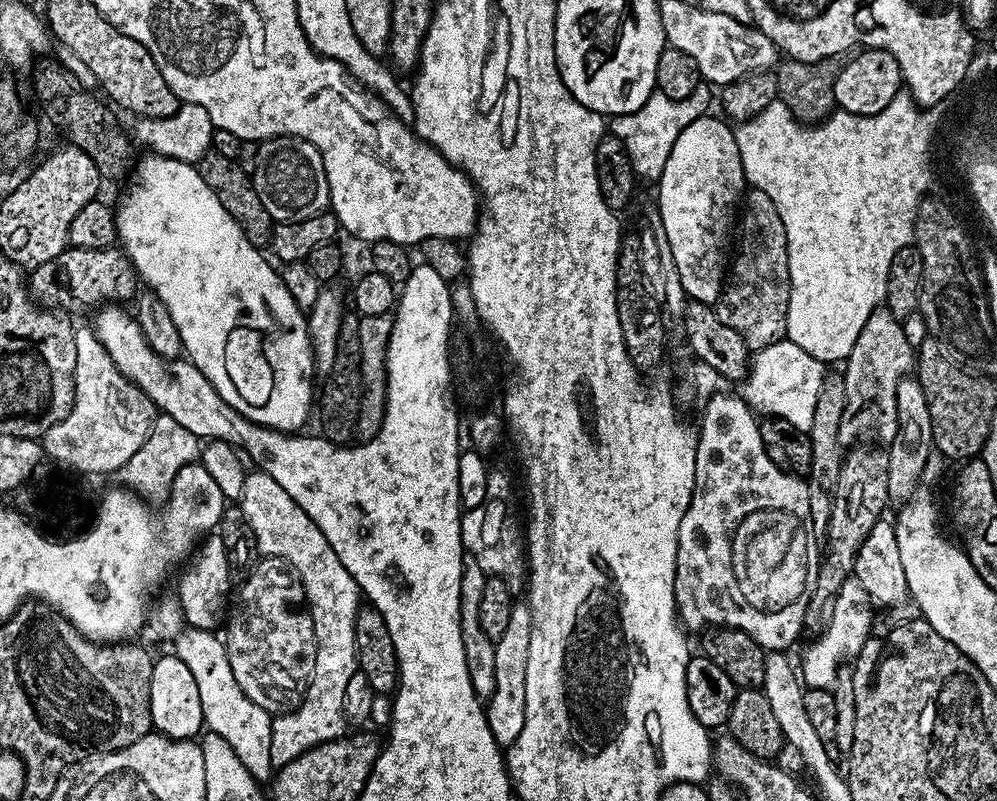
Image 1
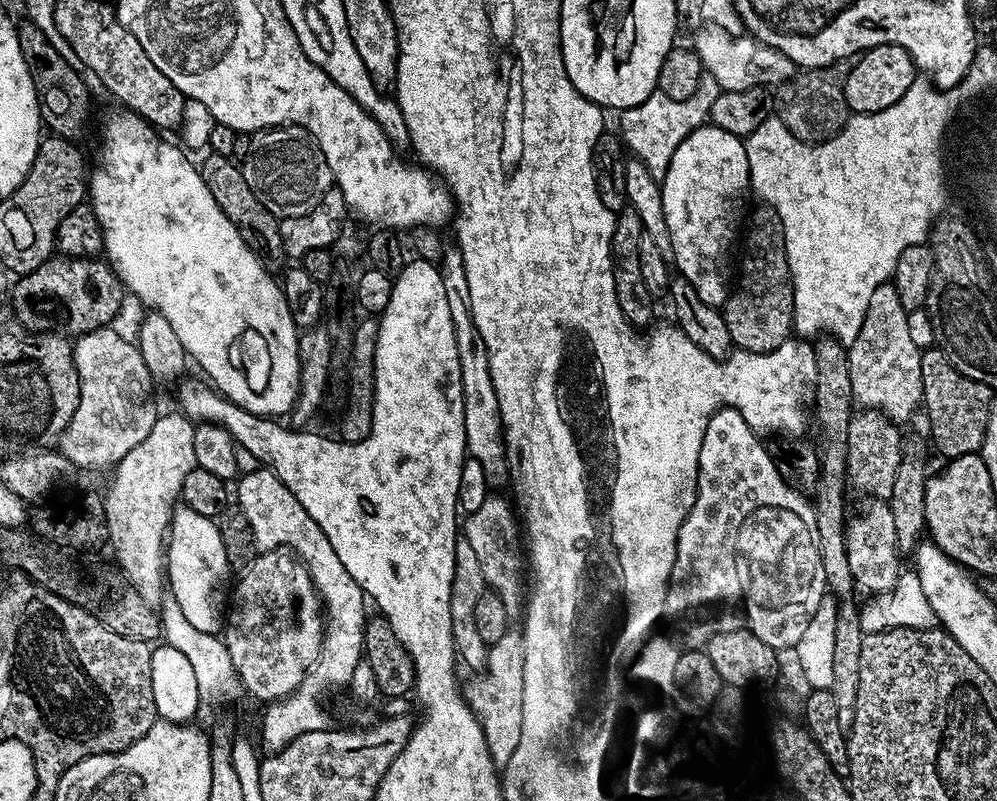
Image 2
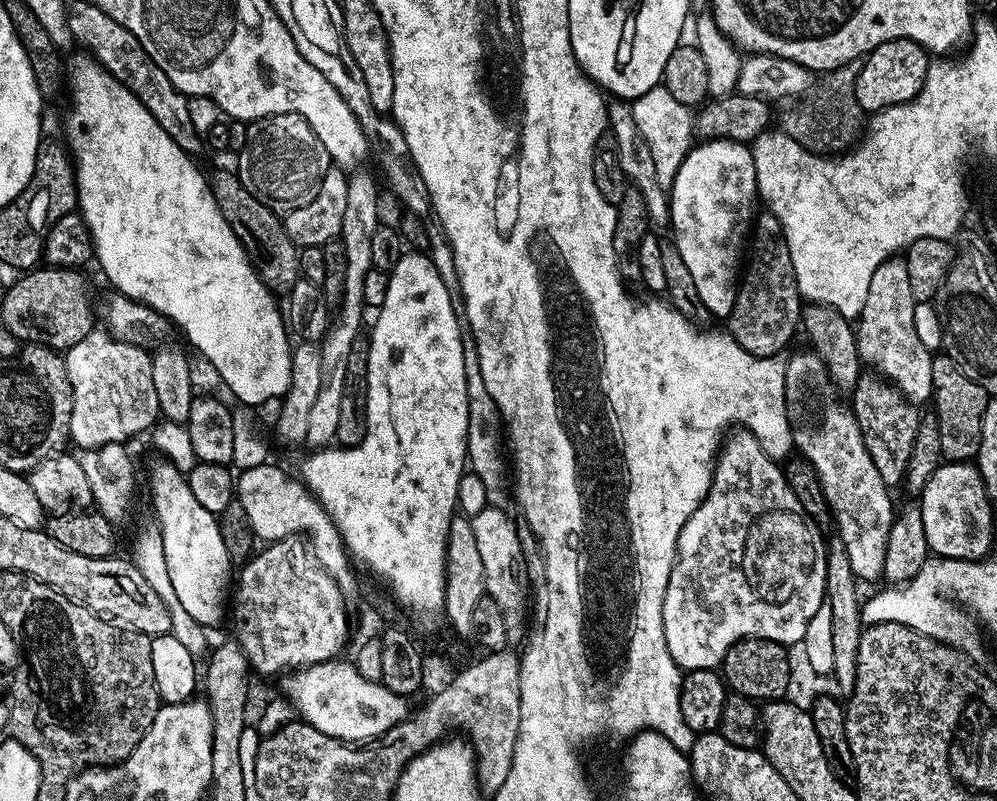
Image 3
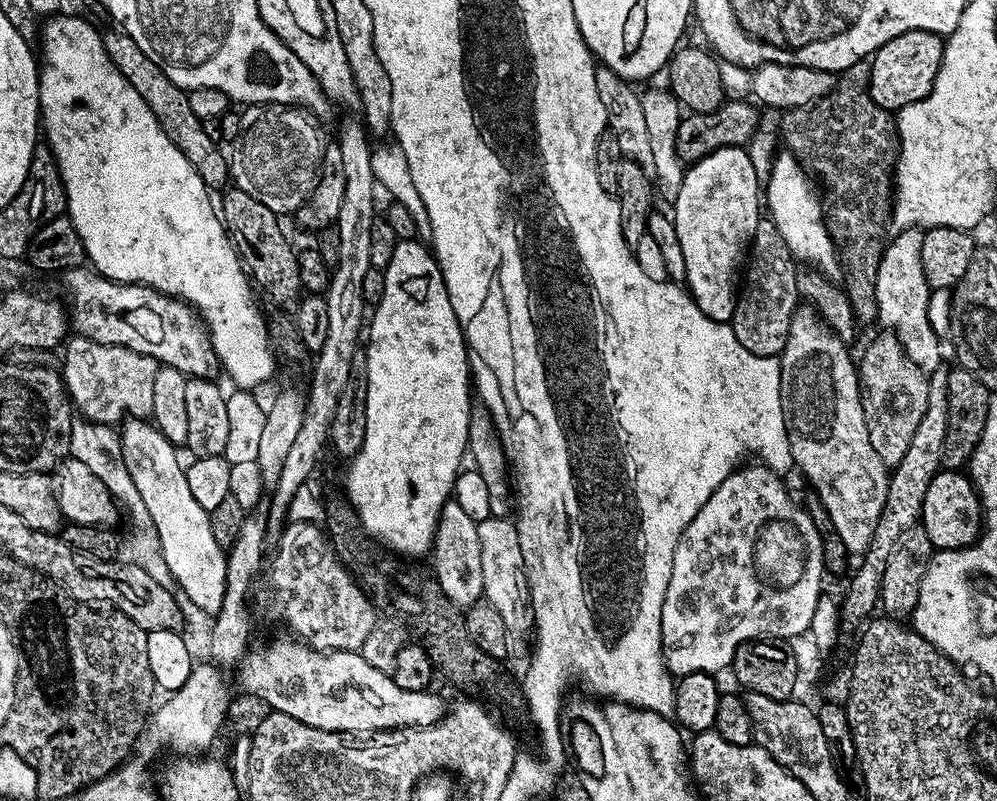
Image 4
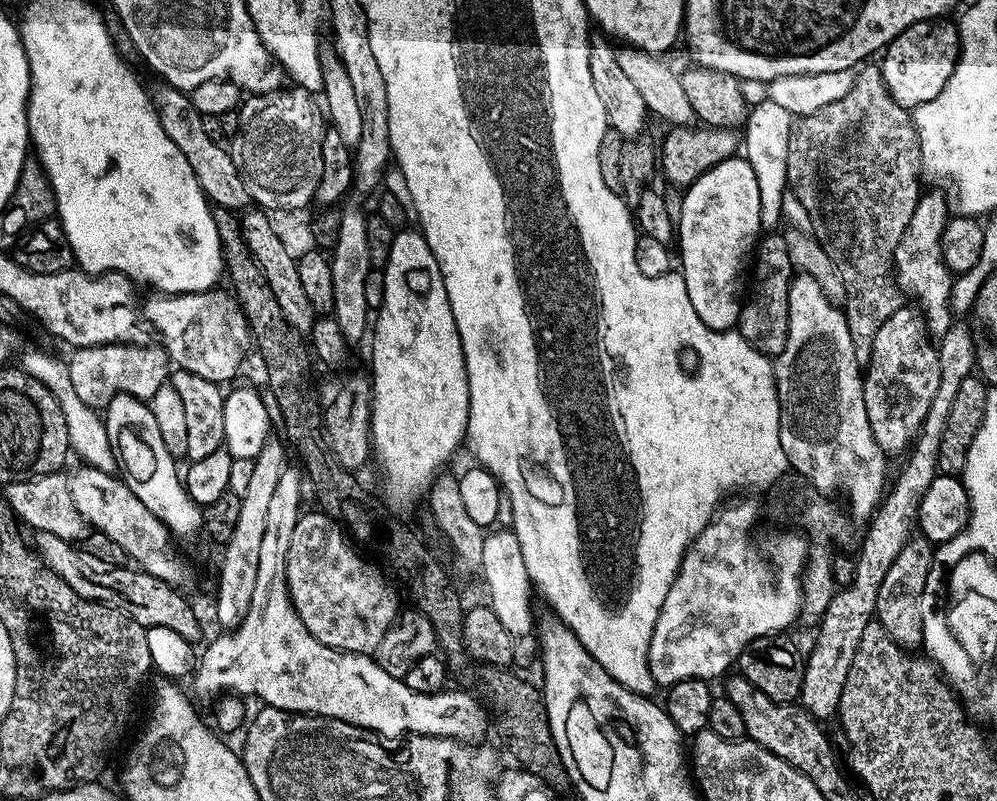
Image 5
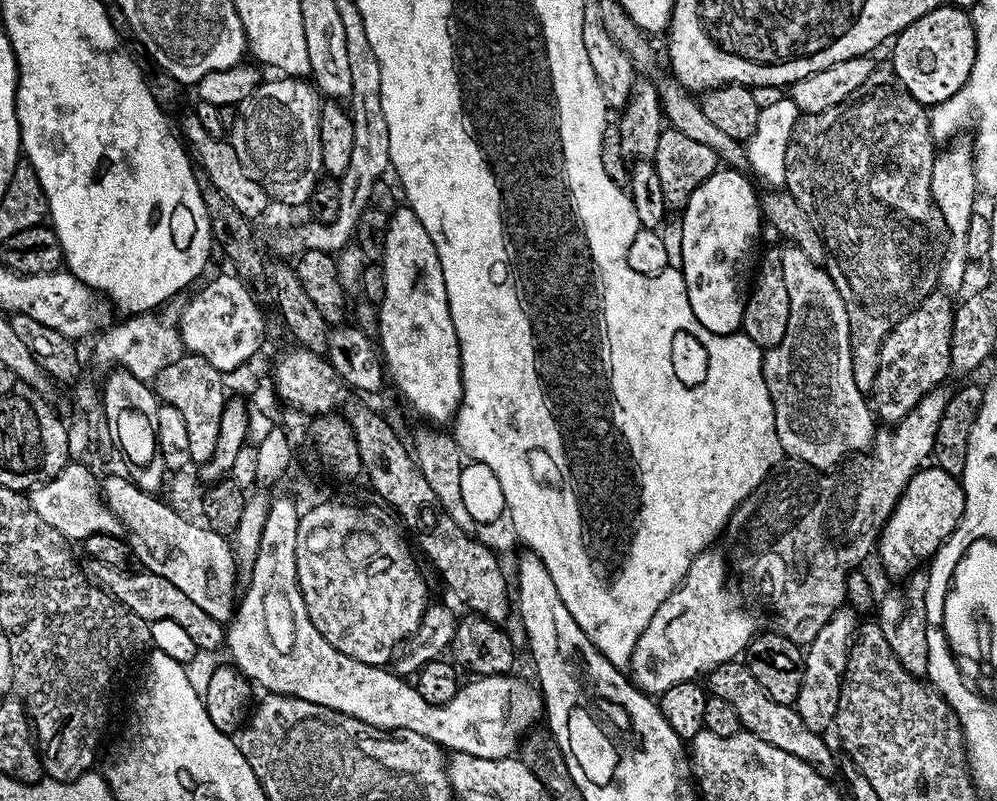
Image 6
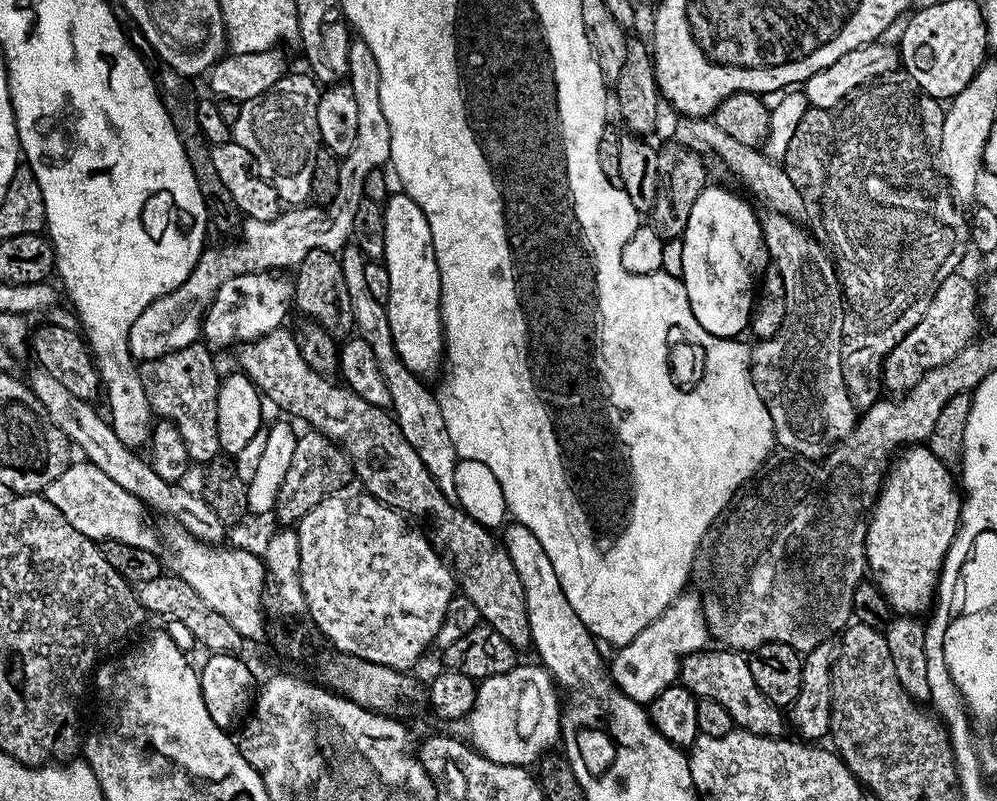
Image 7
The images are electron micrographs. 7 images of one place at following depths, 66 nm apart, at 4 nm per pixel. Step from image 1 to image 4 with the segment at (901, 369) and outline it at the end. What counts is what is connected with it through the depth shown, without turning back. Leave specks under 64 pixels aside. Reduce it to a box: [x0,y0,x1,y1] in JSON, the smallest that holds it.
[876,232,940,370]

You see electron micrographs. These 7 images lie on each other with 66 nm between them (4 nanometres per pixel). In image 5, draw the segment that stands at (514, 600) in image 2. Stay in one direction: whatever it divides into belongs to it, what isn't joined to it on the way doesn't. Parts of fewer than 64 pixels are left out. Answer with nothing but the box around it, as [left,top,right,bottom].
[480,529,539,670]

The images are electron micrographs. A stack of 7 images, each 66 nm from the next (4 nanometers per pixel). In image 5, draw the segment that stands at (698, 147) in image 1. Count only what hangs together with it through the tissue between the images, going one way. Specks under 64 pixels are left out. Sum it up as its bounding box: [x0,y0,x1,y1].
[678,158,762,332]

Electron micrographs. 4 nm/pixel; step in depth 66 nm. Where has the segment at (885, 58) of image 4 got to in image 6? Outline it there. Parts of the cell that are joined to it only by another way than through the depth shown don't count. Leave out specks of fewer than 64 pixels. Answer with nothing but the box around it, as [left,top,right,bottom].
[890,3,976,105]

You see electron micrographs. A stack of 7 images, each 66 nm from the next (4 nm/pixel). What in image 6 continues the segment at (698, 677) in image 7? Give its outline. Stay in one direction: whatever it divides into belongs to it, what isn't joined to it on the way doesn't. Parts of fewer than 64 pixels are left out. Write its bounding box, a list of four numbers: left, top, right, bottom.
[706,662,834,774]

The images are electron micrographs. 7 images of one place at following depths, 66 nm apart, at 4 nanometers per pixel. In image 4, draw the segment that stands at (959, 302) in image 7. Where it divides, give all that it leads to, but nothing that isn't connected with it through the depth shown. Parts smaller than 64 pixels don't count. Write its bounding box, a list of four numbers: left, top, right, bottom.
[858,334,928,466]

